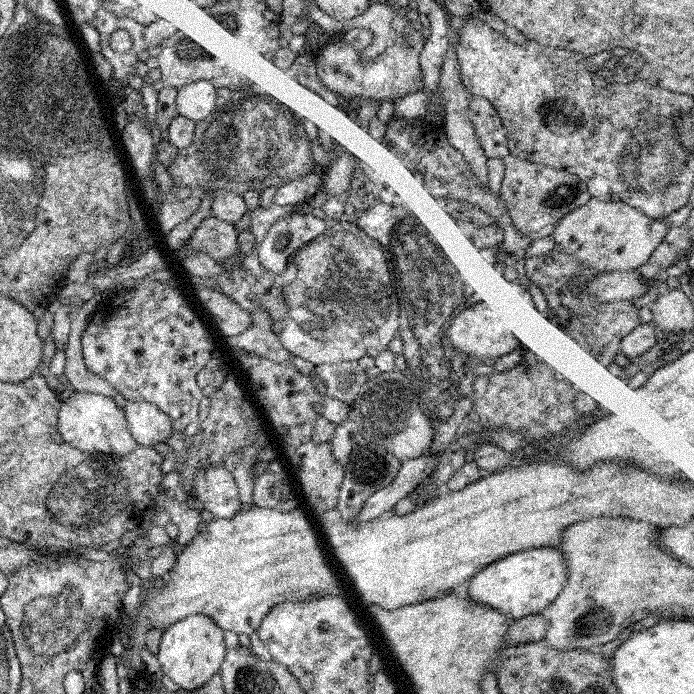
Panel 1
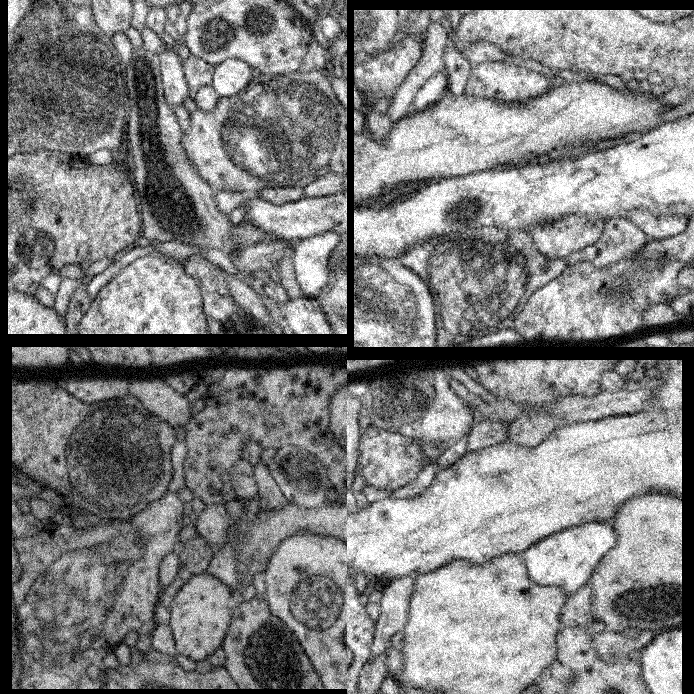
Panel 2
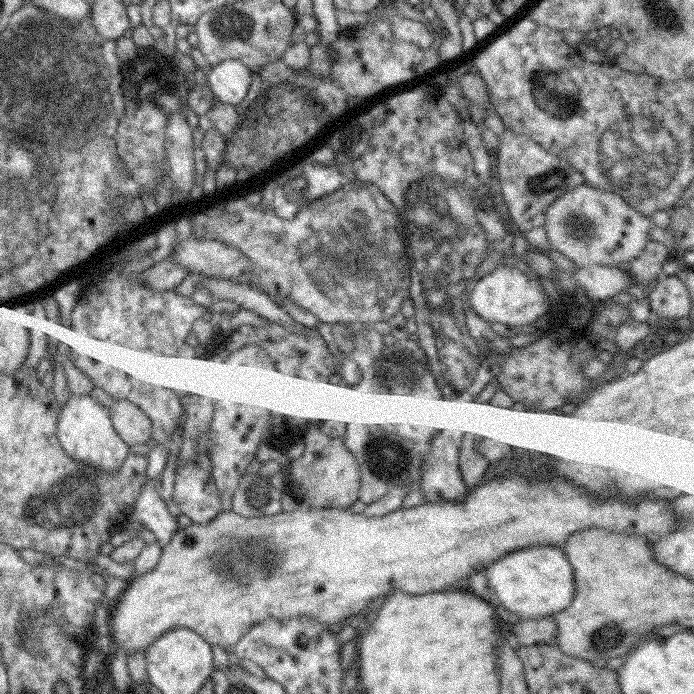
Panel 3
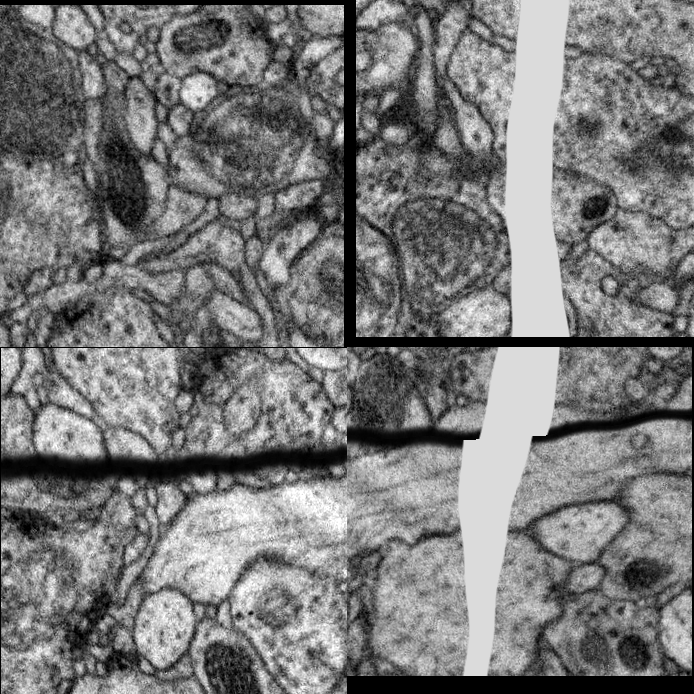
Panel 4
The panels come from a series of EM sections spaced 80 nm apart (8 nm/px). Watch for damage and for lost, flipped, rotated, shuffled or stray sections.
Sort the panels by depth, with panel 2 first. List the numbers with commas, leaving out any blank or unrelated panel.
2, 4, 1, 3

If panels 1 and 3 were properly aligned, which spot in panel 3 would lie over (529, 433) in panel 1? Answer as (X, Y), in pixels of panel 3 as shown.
(547, 398)

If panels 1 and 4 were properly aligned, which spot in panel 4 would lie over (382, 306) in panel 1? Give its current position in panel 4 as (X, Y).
(382, 295)

